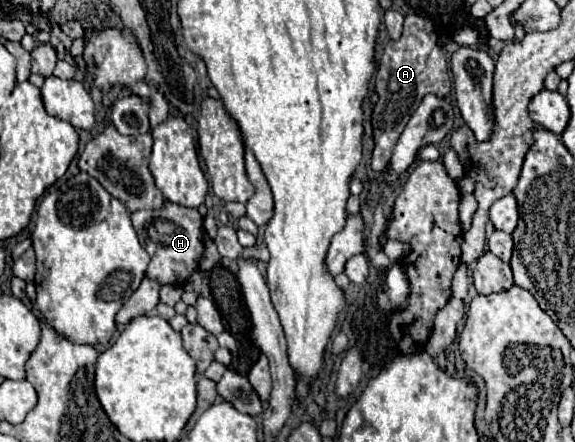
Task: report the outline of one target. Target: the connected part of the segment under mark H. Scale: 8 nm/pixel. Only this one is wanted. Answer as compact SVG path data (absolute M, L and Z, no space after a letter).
M166 201L162 209L142 209L132 213L132 225L138 233L140 245L150 253L150 265L146 275L156 279L162 285L184 285L188 277L198 269L202 251L204 251L204 217L200 217L198 209L188 209Z

